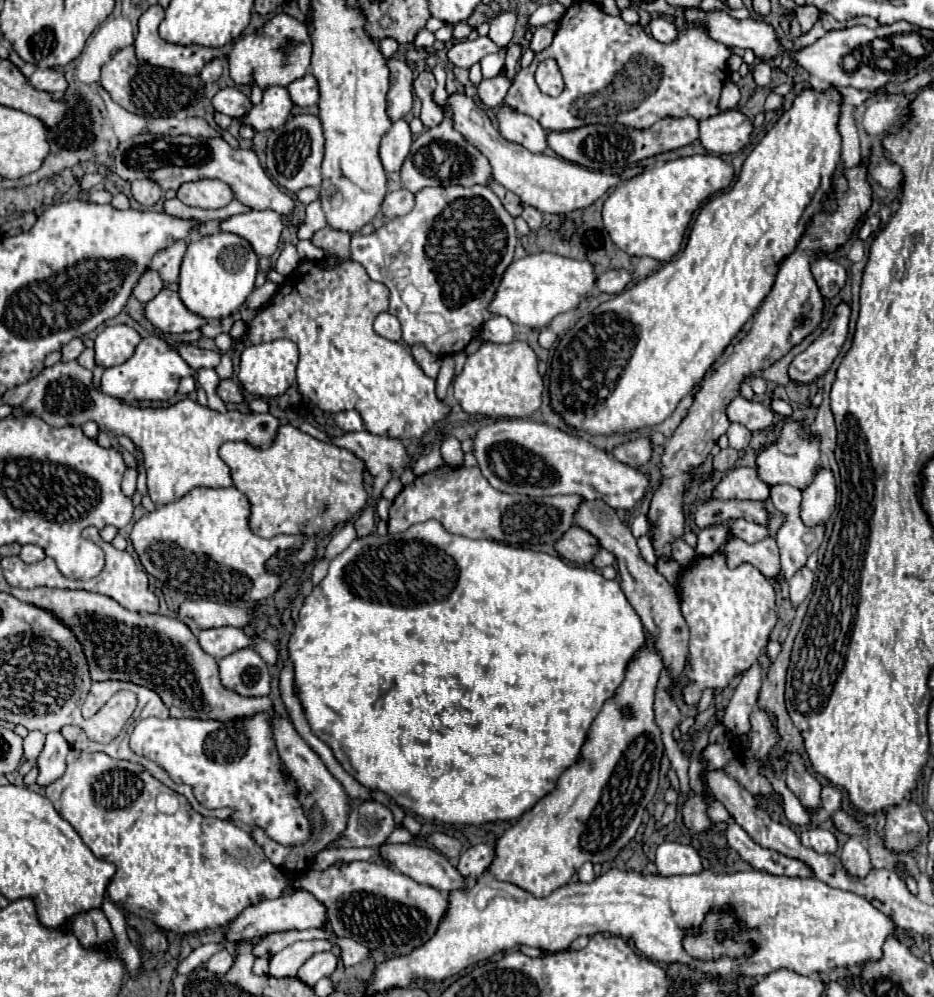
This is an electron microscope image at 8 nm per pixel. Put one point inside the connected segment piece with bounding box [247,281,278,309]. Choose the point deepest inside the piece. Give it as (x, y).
(264, 294)

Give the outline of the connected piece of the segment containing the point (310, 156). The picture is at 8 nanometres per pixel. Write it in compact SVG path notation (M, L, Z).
M294 115L284 123L284 127L272 131L272 135L268 137L266 155L266 167L270 177L288 191L296 193L310 185L320 187L320 165L324 159L324 135L320 119L316 115Z

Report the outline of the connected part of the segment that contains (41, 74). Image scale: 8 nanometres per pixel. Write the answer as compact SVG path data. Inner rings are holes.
M44 69L44 71L36 71L32 77L28 77L28 81L40 89L40 91L48 91L48 93L64 93L68 87L68 81L64 77L62 71L56 69Z

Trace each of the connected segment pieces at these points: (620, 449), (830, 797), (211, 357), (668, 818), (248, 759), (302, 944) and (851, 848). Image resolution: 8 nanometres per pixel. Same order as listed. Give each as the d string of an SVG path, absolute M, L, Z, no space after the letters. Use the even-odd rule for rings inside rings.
M640 437L640 439L634 439L634 441L626 441L622 445L616 445L612 449L612 457L626 463L626 465L632 465L632 467L642 467L652 455L652 445L646 437Z
M826 785L822 787L822 807L818 813L814 813L814 825L824 823L826 819L830 819L830 815L834 811L838 811L842 807L842 791L834 785Z
M180 343L180 345L172 345L180 355L182 359L192 367L192 369L200 369L200 367L216 367L220 363L220 353L216 351L208 351L208 349L202 349L202 347L194 347L194 345L186 345L186 343Z
M678 803L668 805L668 807L666 807L666 811L664 811L664 815L662 815L662 819L656 823L656 831L664 829L668 823L672 823L672 821L676 819L676 813L678 813Z
M256 713L248 719L230 723L212 719L140 719L130 737L134 753L156 761L168 771L174 783L190 785L194 797L206 807L234 807L244 825L260 827L264 833L286 845L296 847L310 839L312 821L288 781L282 759L274 747L272 715Z
M324 939L296 941L294 945L288 945L286 949L270 957L270 975L272 977L296 977L296 971L304 965L304 961L320 951L332 951L332 945Z
M850 837L846 841L846 845L842 847L842 853L840 853L840 861L846 867L846 871L856 877L864 877L872 869L868 849L864 847L860 837Z

